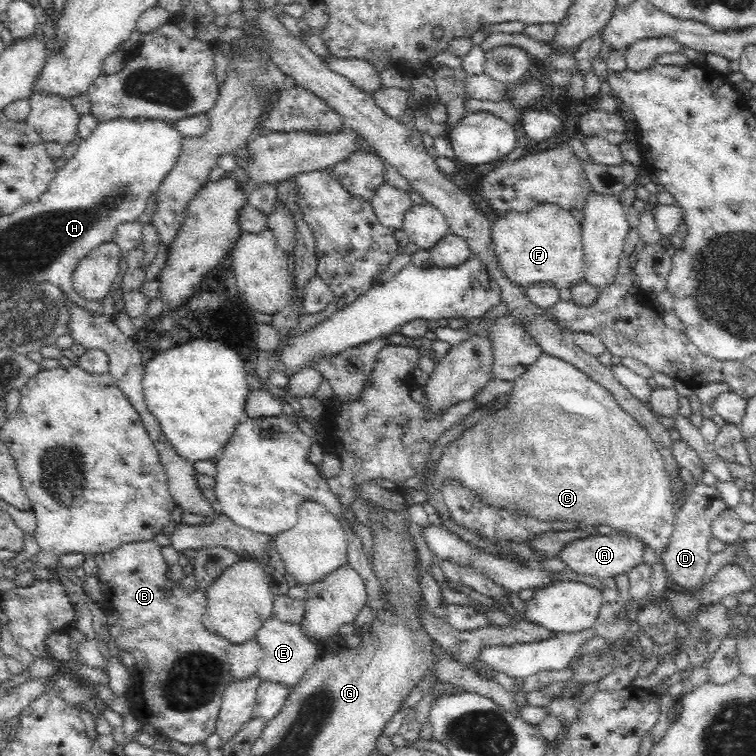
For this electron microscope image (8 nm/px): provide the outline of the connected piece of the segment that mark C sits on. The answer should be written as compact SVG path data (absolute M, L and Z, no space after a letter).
M543 353L533 366L528 367L526 374L522 374L514 381L515 384L510 394L505 397L497 409L491 412L490 418L481 418L474 426L466 428L466 432L460 432L454 440L446 444L440 458L432 466L434 485L438 489L442 489L445 478L450 477L450 479L460 481L466 489L477 493L477 496L486 505L492 505L492 507L516 509L518 513L538 517L542 521L584 522L584 527L607 525L624 533L633 533L633 536L640 537L642 541L655 548L658 556L662 557L673 532L676 499L671 485L672 479L670 479L670 475L666 470L665 461L656 448L650 433L628 412L625 412L614 396L602 385L594 382L585 372L554 356Z

